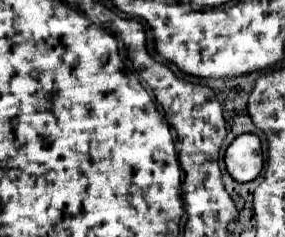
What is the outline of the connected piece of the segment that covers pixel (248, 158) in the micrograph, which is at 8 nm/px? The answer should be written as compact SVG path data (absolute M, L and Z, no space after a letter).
M240 134L228 146L224 154L226 168L236 182L250 182L262 170L262 150L260 138L256 134Z

